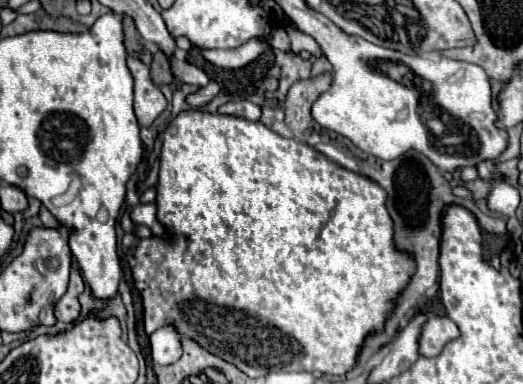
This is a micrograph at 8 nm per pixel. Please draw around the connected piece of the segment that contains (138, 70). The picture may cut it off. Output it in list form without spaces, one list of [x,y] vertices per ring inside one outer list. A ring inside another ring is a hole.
[[[127,57],[127,65],[135,79],[135,115],[141,127],[147,127],[155,121],[155,117],[167,107],[167,99],[149,79],[149,67],[145,67],[139,59]]]

